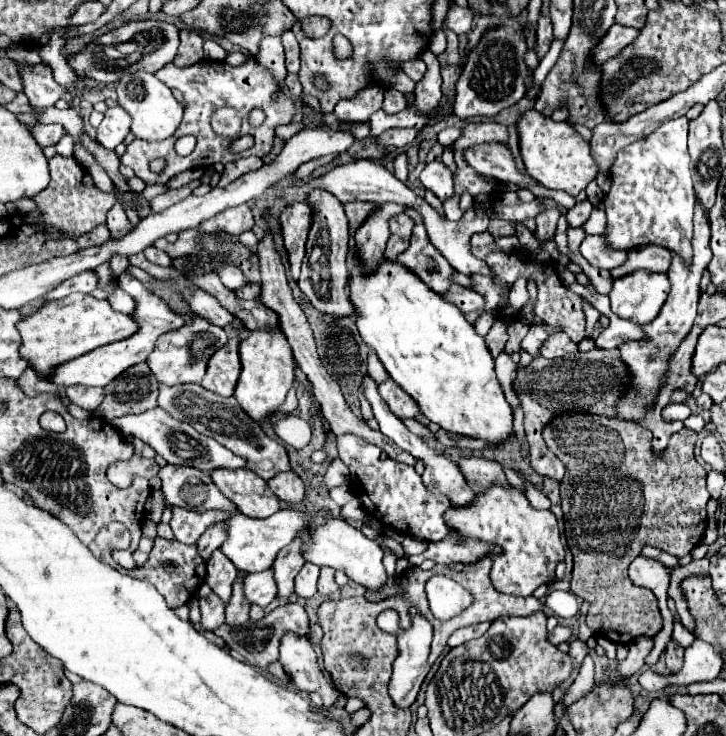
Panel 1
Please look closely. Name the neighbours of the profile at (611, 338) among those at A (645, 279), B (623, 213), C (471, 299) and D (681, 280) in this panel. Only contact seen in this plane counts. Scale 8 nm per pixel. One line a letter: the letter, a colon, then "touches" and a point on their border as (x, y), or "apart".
A: touches (627, 319)
B: apart
C: apart
D: touches (634, 339)

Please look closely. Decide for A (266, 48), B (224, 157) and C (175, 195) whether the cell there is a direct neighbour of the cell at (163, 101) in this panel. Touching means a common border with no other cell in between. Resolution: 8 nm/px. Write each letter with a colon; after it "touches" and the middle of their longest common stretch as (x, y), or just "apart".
A: apart
B: touches (164, 138)
C: apart

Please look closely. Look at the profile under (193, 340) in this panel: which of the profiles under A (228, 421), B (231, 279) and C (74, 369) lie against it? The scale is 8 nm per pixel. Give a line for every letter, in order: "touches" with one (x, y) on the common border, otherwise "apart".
A: touches (179, 383)
B: apart
C: touches (165, 333)

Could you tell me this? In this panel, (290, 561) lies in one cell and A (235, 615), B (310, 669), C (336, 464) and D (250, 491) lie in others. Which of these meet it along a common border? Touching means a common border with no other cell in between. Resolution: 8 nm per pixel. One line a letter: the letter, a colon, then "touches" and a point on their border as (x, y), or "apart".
A: apart
B: apart
C: apart
D: apart

